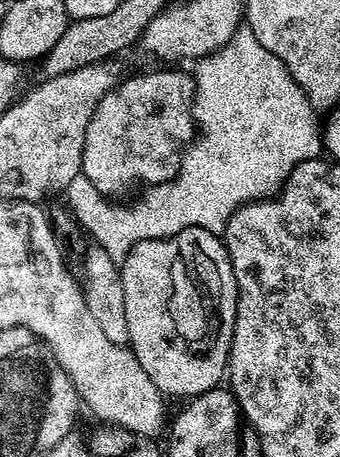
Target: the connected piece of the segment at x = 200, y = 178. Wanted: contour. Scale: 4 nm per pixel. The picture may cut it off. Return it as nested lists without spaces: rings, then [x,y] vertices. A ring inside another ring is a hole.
[[[247,23],[241,24],[239,31],[230,39],[230,43],[224,45],[217,53],[212,53],[209,57],[203,58],[195,66],[194,80],[196,82],[196,95],[192,102],[192,115],[196,119],[198,132],[195,134],[194,140],[188,146],[184,156],[180,158],[180,170],[176,172],[176,176],[171,177],[166,183],[147,186],[141,192],[143,194],[130,207],[111,207],[113,205],[111,200],[101,196],[98,189],[94,187],[94,183],[90,182],[90,179],[87,179],[84,173],[79,173],[70,179],[70,183],[64,190],[64,196],[66,196],[67,201],[65,204],[68,211],[72,214],[73,220],[79,226],[81,224],[86,229],[87,233],[95,240],[93,242],[100,249],[106,251],[114,262],[122,263],[126,255],[138,243],[145,242],[146,239],[170,238],[179,231],[188,230],[190,227],[205,229],[217,235],[223,234],[225,223],[232,218],[236,209],[240,209],[243,205],[248,205],[252,201],[263,201],[267,198],[275,197],[283,189],[289,175],[296,167],[310,159],[321,156],[322,121],[321,118],[316,118],[319,117],[318,110],[312,106],[310,99],[306,99],[302,87],[298,87],[298,83],[290,75],[290,71],[286,71],[282,59],[278,59],[278,55],[266,51],[266,47],[262,47],[258,43],[258,39],[254,39],[254,31]]]

